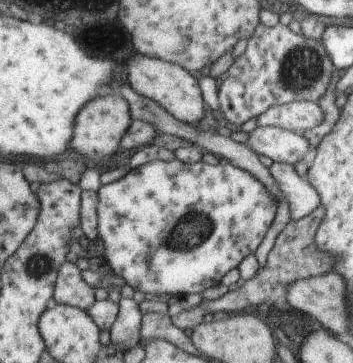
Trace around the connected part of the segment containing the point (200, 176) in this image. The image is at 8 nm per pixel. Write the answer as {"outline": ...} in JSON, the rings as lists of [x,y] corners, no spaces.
{"outline":[[[148,161],[131,169],[122,179],[98,189],[98,238],[104,244],[107,265],[126,281],[138,296],[148,293],[171,296],[202,294],[220,284],[232,269],[238,268],[248,255],[255,253],[264,241],[275,219],[277,205],[264,185],[248,171],[230,163],[210,165],[171,161]]]}

